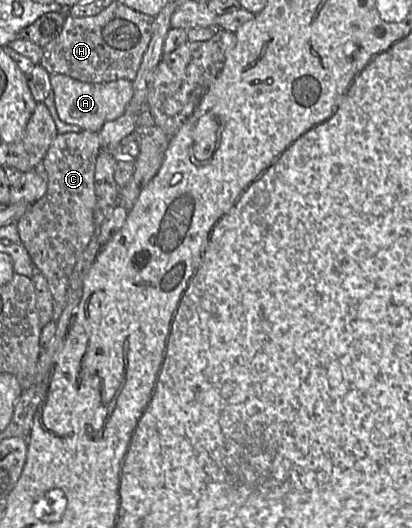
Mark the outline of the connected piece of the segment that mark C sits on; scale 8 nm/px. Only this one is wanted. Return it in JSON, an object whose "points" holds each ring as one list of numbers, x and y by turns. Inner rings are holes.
{"points":[[82,130,58,134,41,165,47,176,46,194,34,202,16,222,20,240,37,272,47,279,53,298,53,320,57,322,67,302,67,290,73,269,96,234,94,208,95,166,101,150,99,133]]}

